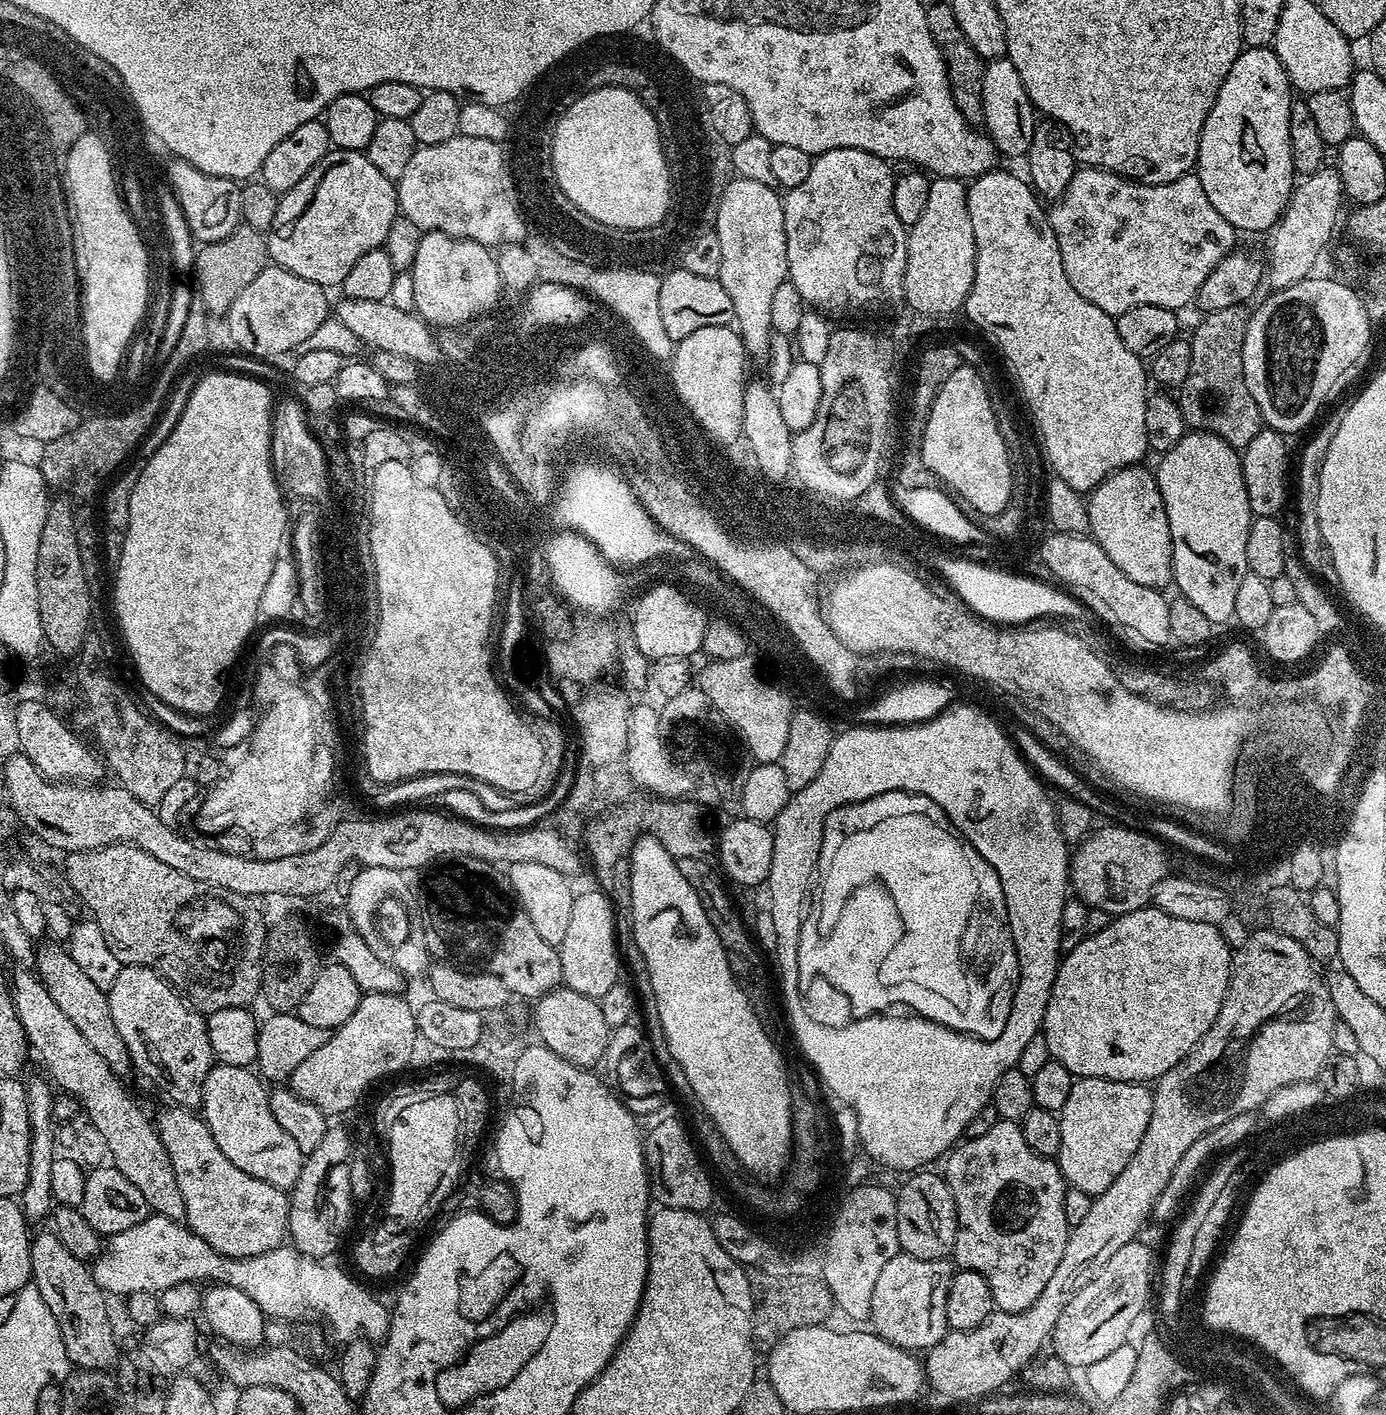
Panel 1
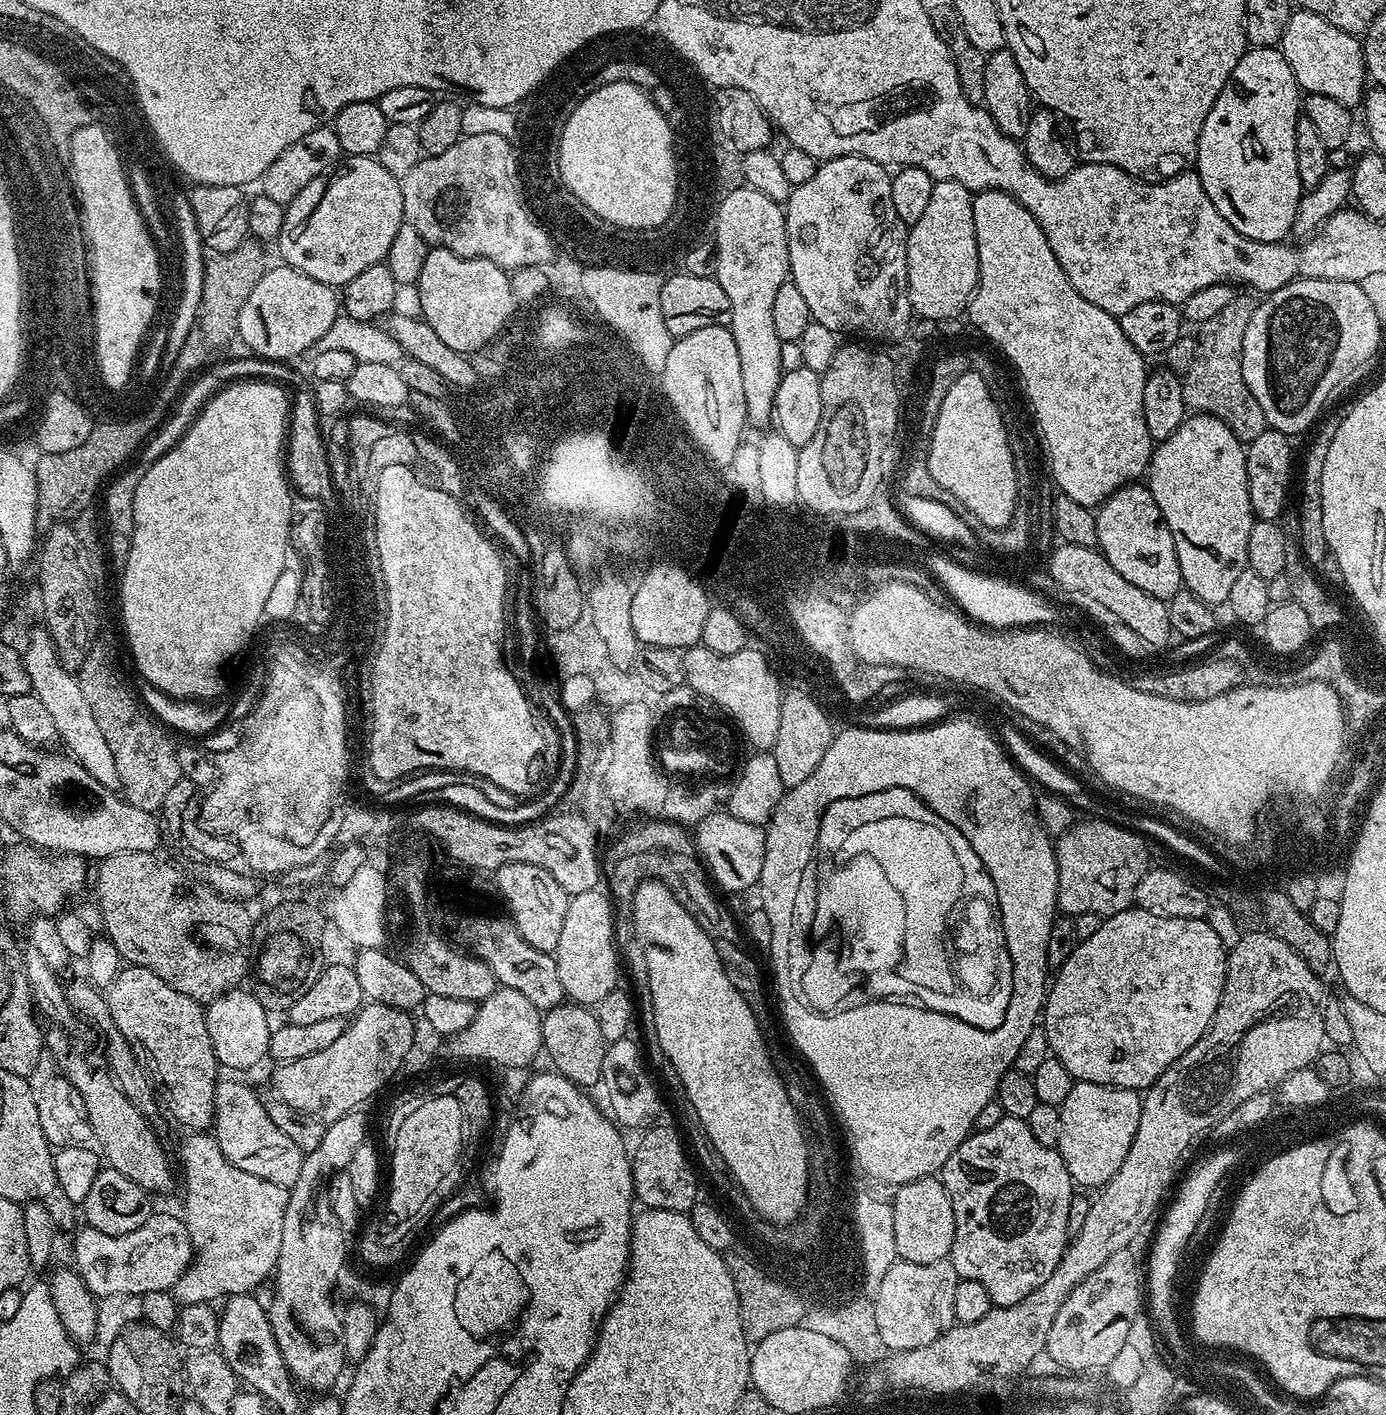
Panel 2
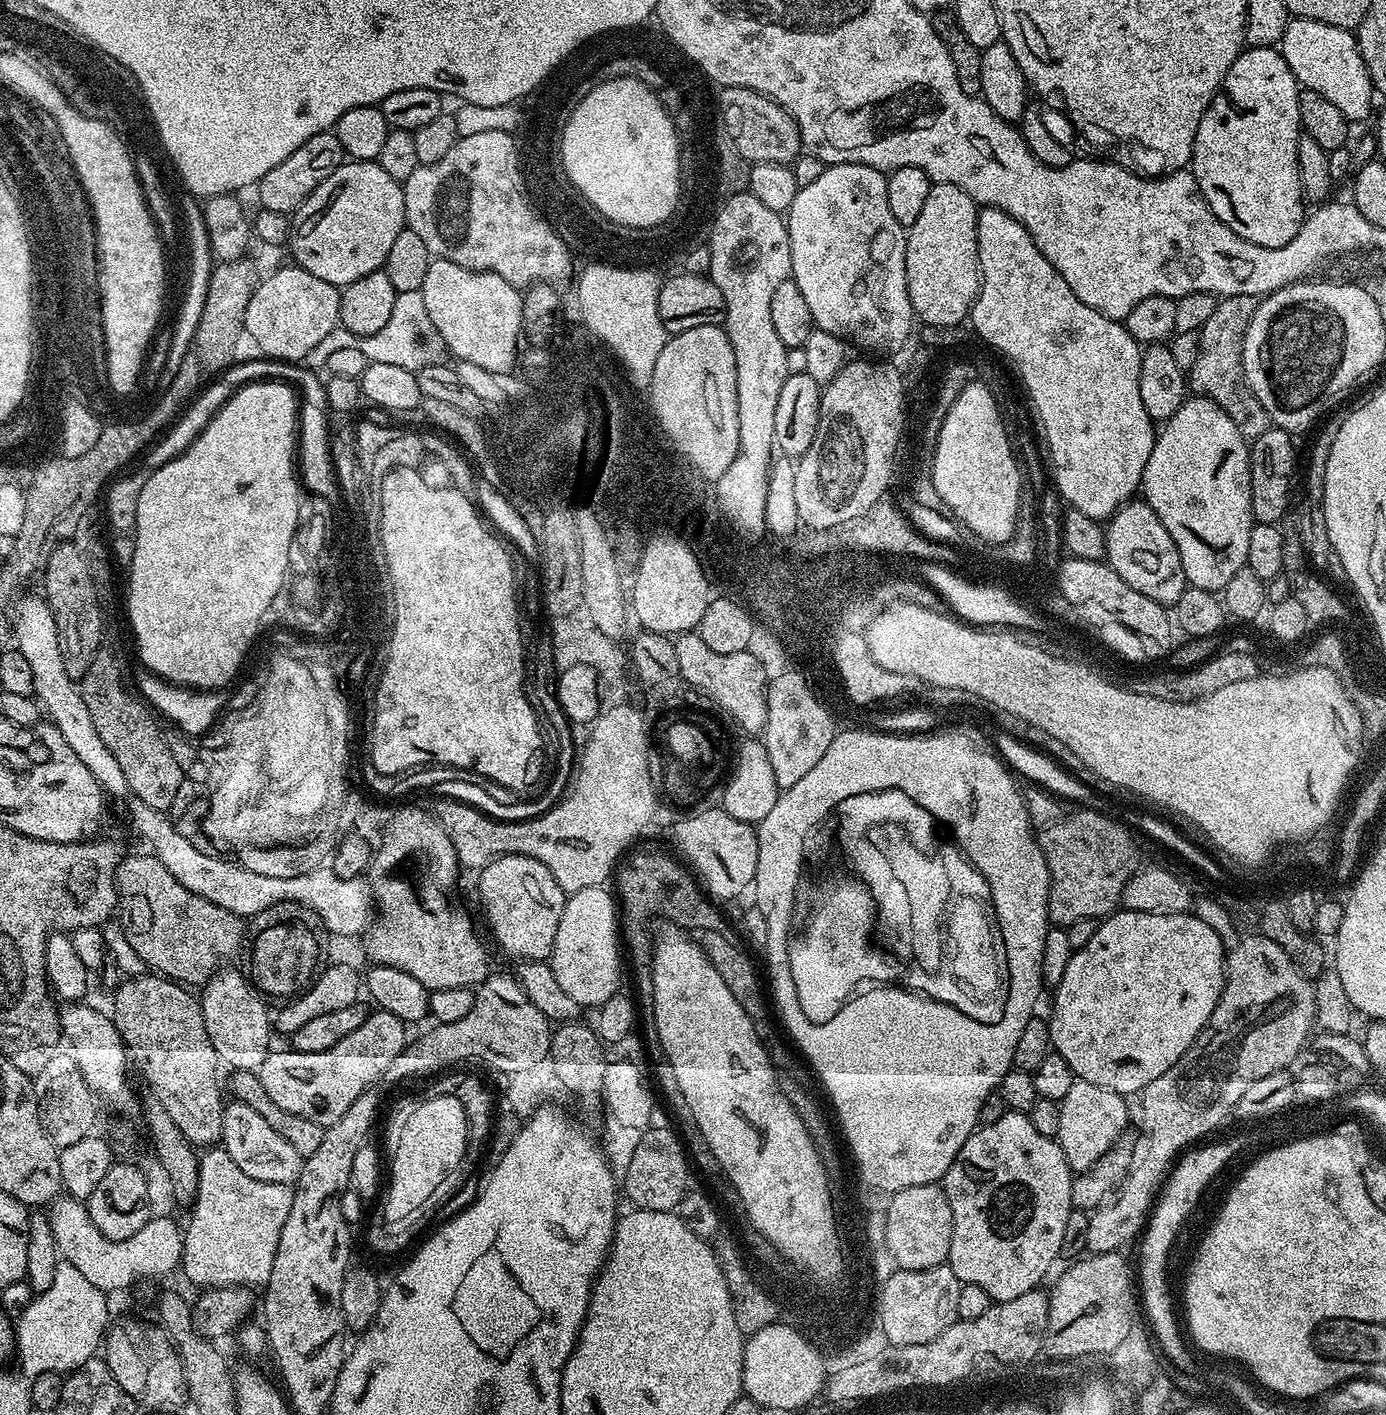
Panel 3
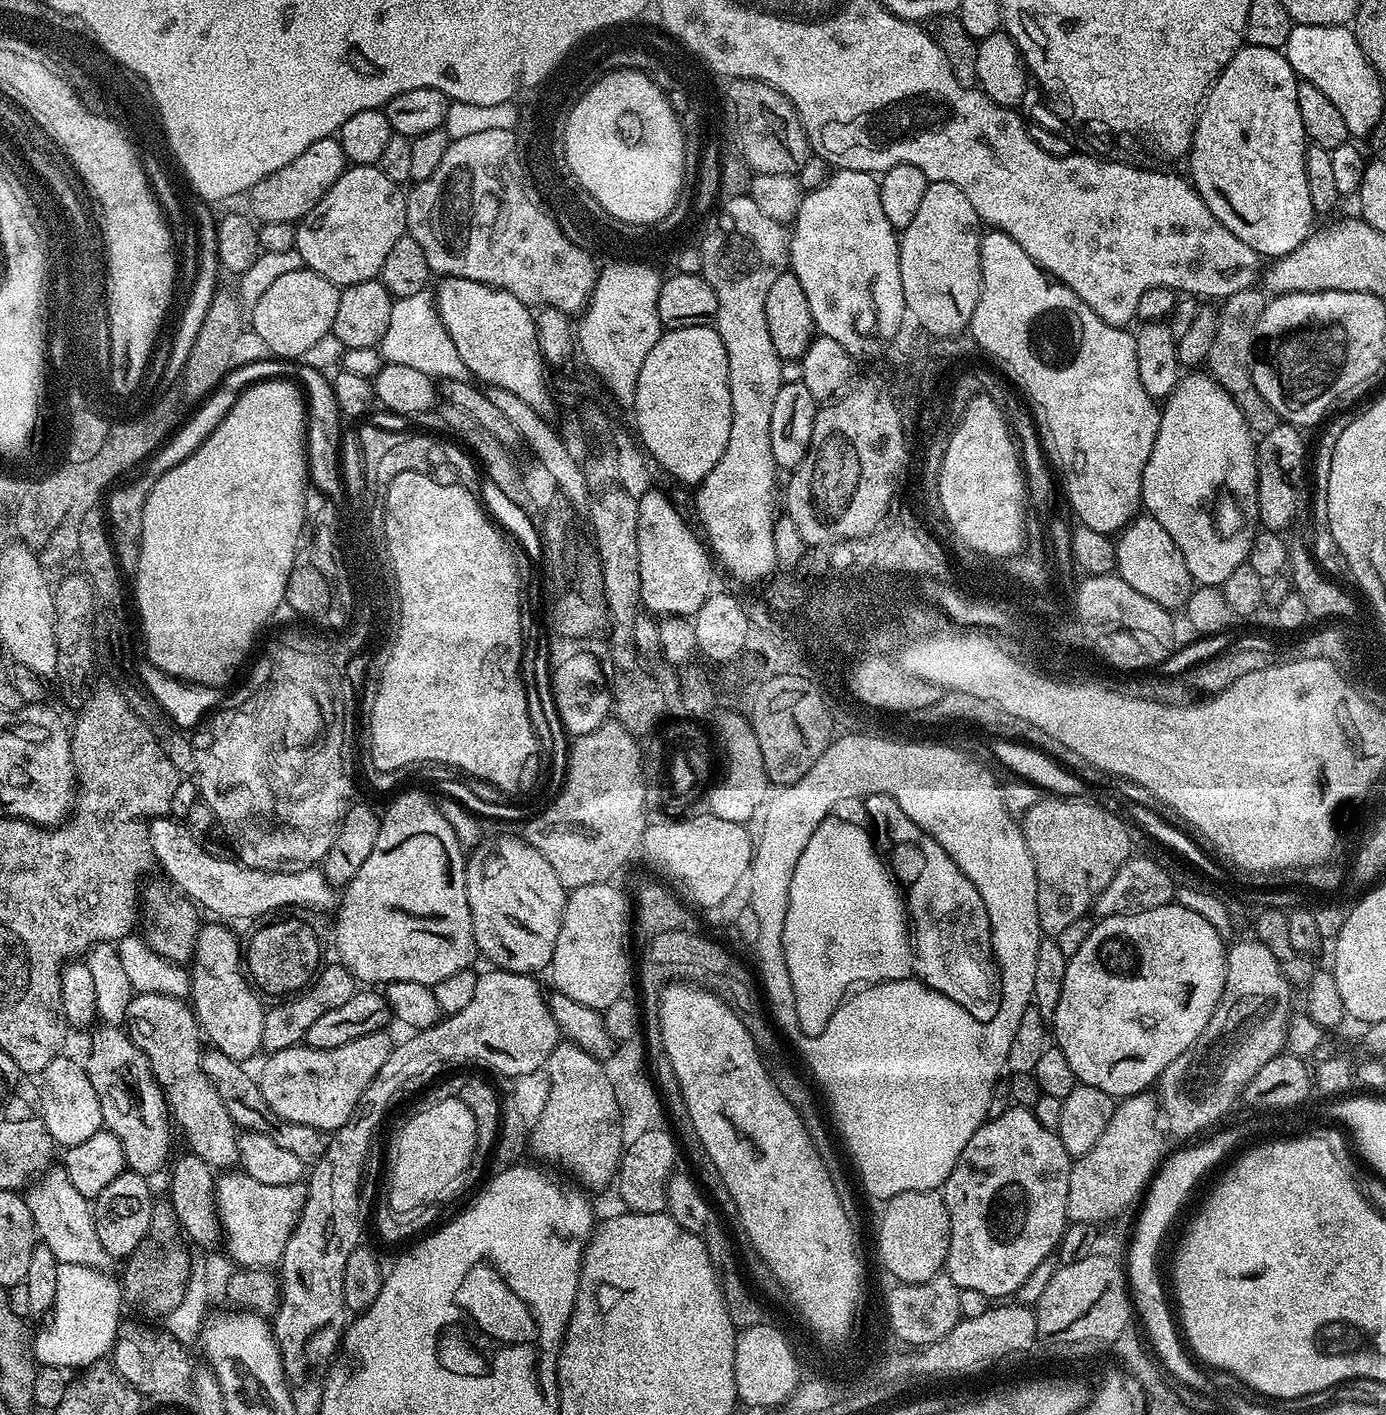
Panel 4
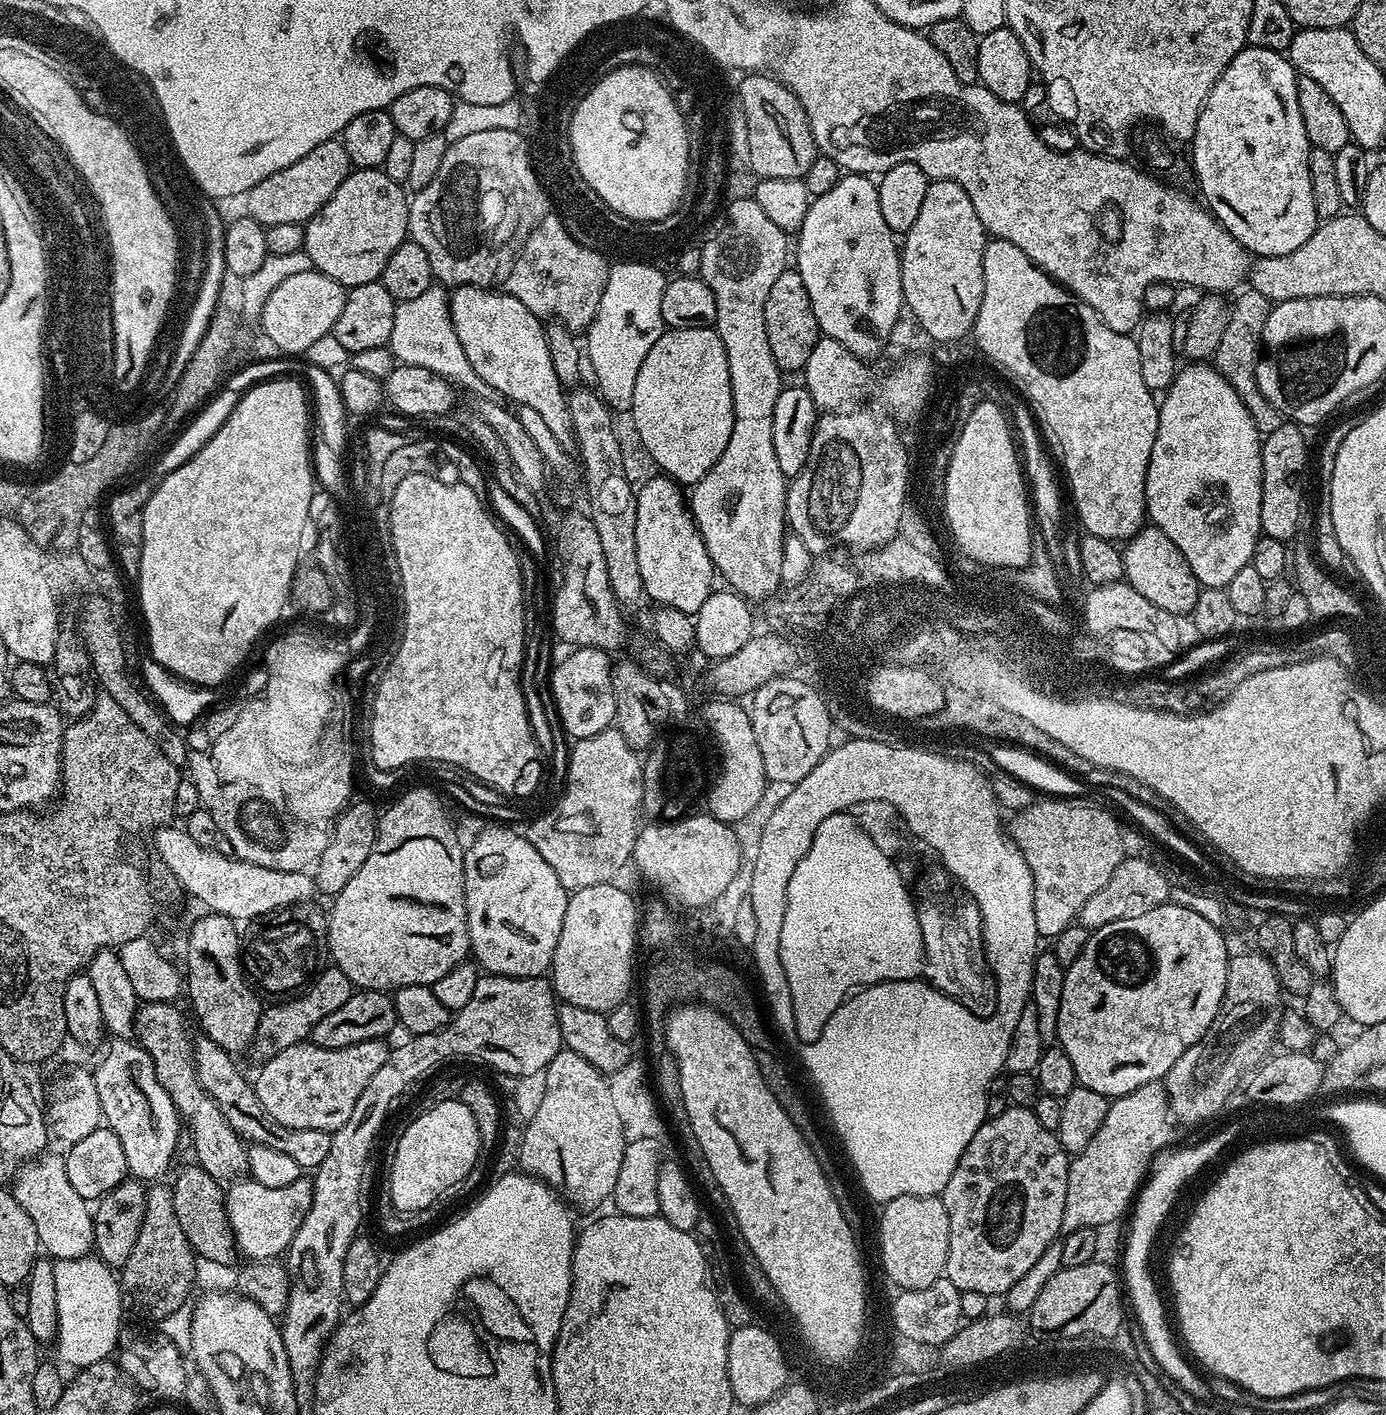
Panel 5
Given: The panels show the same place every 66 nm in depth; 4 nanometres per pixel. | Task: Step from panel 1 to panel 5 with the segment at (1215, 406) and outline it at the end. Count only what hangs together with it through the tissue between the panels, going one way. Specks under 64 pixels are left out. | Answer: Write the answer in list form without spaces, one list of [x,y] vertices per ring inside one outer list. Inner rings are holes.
[[[1244,290],[1239,293],[1240,297],[1230,304],[1226,330],[1222,333],[1222,342],[1218,342],[1218,350],[1214,357],[1214,366],[1228,380],[1230,386],[1242,398],[1246,410],[1250,410],[1250,418],[1254,426],[1261,434],[1267,434],[1278,430],[1282,422],[1280,412],[1262,394],[1256,377],[1256,362],[1260,358],[1260,335],[1262,326],[1266,326],[1266,318],[1272,313],[1272,304],[1262,294],[1253,290]]]

